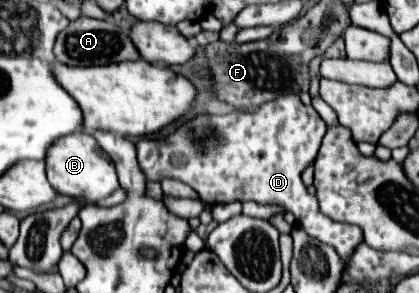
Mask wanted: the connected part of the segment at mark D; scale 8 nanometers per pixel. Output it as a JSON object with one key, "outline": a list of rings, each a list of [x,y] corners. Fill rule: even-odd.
{"outline":[[[281,96],[281,100],[263,104],[255,112],[197,116],[189,120],[189,126],[179,126],[169,134],[169,140],[139,140],[137,160],[149,182],[161,182],[163,178],[181,180],[207,204],[253,200],[281,206],[293,214],[299,226],[309,230],[309,236],[331,244],[347,260],[349,252],[363,242],[361,228],[323,216],[317,196],[309,194],[301,180],[303,168],[315,160],[321,148],[325,130],[325,122],[313,106],[305,106],[299,96]]]}

